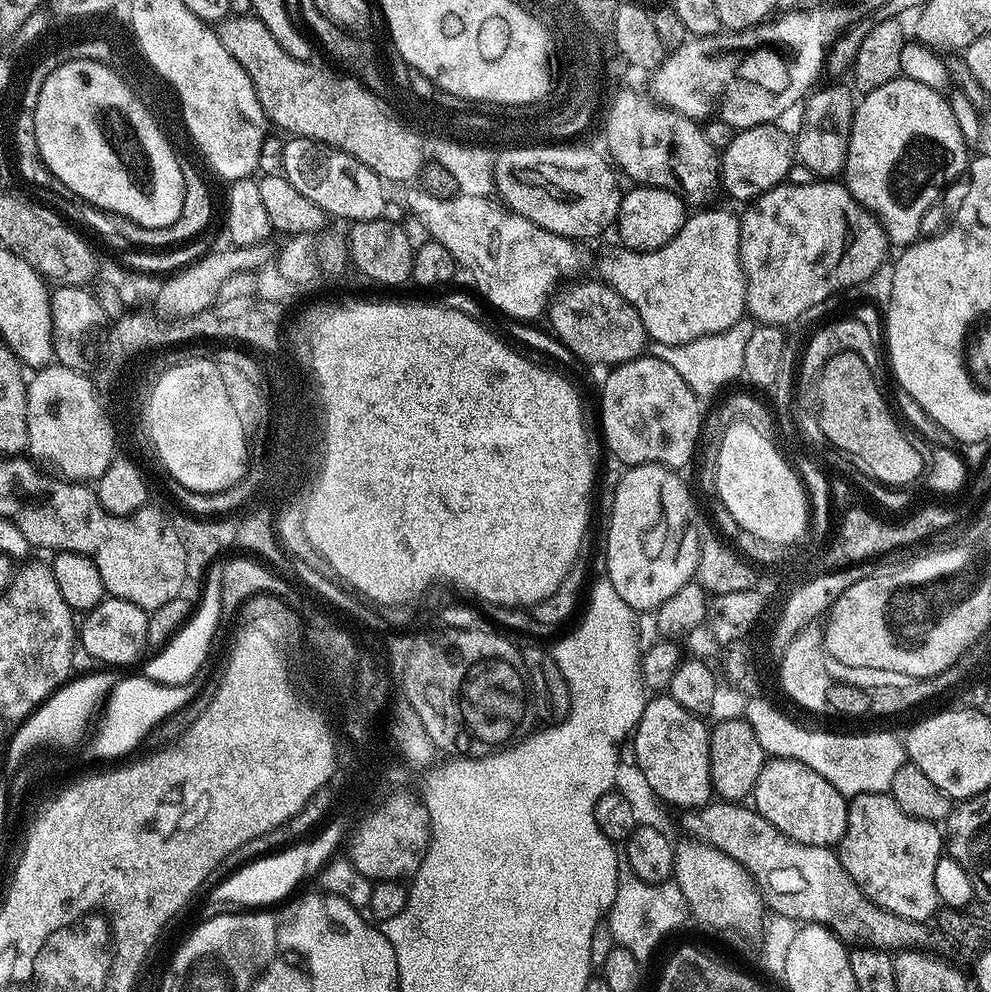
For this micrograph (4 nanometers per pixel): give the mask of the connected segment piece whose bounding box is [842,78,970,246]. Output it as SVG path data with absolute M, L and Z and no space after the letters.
M907 78L886 82L886 86L878 86L863 93L852 114L852 129L842 183L863 208L867 208L873 216L883 221L884 233L893 245L907 246L916 243L922 232L918 219L921 216L920 208L916 208L916 214L912 210L900 208L894 192L888 192L886 182L878 180L886 178L888 168L898 156L898 146L902 146L906 138L918 130L928 132L930 136L938 138L946 148L958 152L958 160L952 160L952 170L963 173L969 167L970 148L964 143L962 130L958 130L949 97L943 92L935 92L921 82Z

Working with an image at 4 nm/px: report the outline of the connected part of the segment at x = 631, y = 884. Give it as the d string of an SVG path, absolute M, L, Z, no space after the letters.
M621 871L620 885L616 897L606 917L606 928L612 931L612 936L617 945L641 962L647 962L652 956L652 951L660 944L660 939L667 932L672 932L684 919L689 919L690 909L682 890L675 884L651 884L642 882L633 872Z

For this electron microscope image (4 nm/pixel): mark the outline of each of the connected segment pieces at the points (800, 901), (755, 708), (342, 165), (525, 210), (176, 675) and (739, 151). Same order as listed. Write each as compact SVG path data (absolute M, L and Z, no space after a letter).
M709 802L702 808L685 811L683 816L684 828L688 834L734 858L734 862L741 864L752 875L765 905L771 911L773 908L778 915L785 916L788 920L800 920L796 922L823 924L845 942L869 942L873 947L885 950L902 950L907 946L916 946L923 938L923 923L895 916L869 900L864 891L850 878L850 874L846 874L839 855L832 848L806 846L794 842L781 834L770 822L766 822L766 818L762 818L762 814L757 812L755 807L745 806L740 802Z
M752 698L742 712L754 730L762 750L769 757L781 760L801 760L810 770L822 774L846 798L888 792L894 782L894 774L906 763L906 744L892 732L868 732L865 736L839 736L836 732L811 732L795 724L784 712L779 712L768 700Z
M293 136L285 139L283 175L290 182L290 186L296 187L301 194L306 194L310 202L322 206L322 210L329 217L347 222L357 220L379 220L384 212L384 188L385 181L380 179L370 166L358 162L350 154L342 150L332 148L328 144L319 144L316 140Z
M592 148L511 152L499 157L495 191L511 211L568 240L585 242L591 236L600 236L616 222L620 209L622 187L616 181L613 165Z
M213 566L208 569L206 579L203 581L204 597L200 604L195 605L194 611L176 632L172 638L159 650L153 651L153 656L147 657L148 669L146 675L149 680L157 680L160 684L190 684L197 678L200 667L208 660L208 651L212 648L212 639L216 636L216 627L222 623L220 614L220 579L222 567Z
M779 123L759 124L742 128L718 156L718 184L736 200L751 202L763 192L769 192L785 183L790 166L794 163L794 140L780 129Z

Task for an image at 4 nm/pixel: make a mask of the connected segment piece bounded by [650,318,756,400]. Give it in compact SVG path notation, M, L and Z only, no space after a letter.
M745 318L718 335L708 335L678 346L655 343L650 352L660 360L669 362L696 396L706 400L708 396L714 395L726 384L743 375L746 343L753 334L755 325L754 320Z

